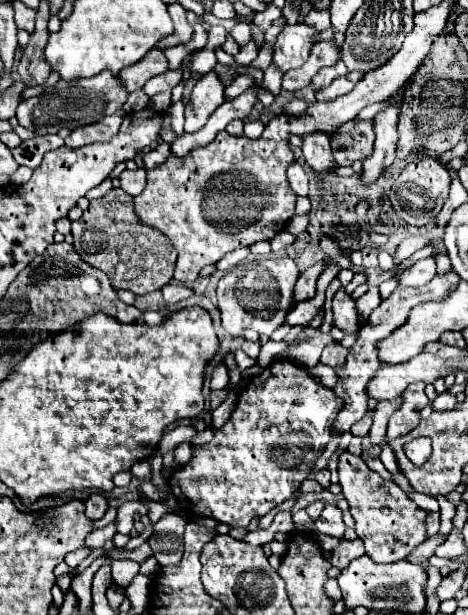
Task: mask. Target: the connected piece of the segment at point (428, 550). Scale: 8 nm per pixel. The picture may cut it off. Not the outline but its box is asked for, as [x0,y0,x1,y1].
[405,534,447,570]

